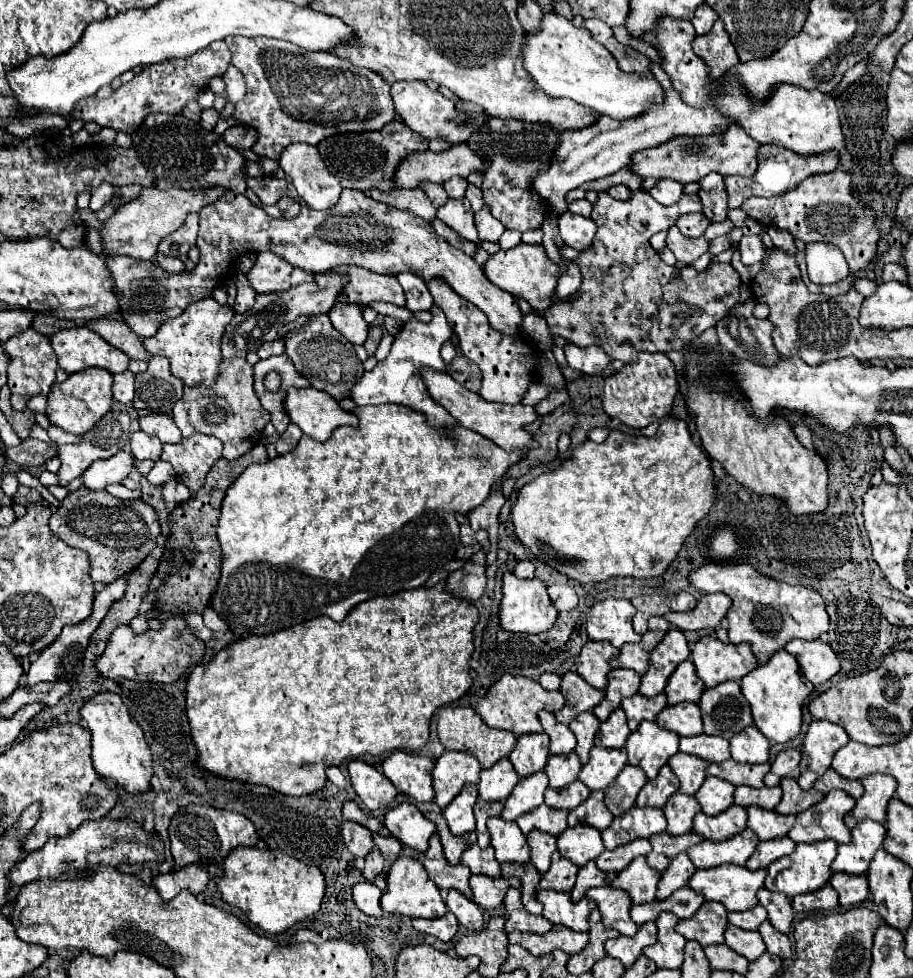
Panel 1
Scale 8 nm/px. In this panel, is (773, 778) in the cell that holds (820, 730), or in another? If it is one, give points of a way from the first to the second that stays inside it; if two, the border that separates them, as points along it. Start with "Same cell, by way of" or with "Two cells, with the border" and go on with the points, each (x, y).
Two cells, with the border (797, 779), (801, 773), (800, 749)

